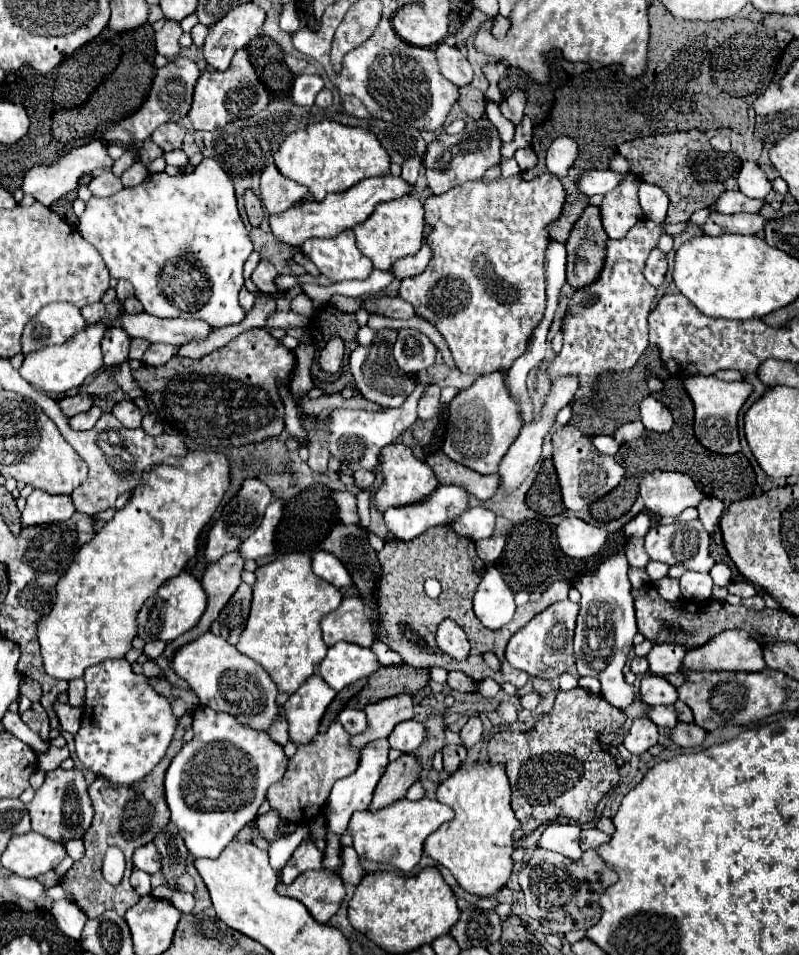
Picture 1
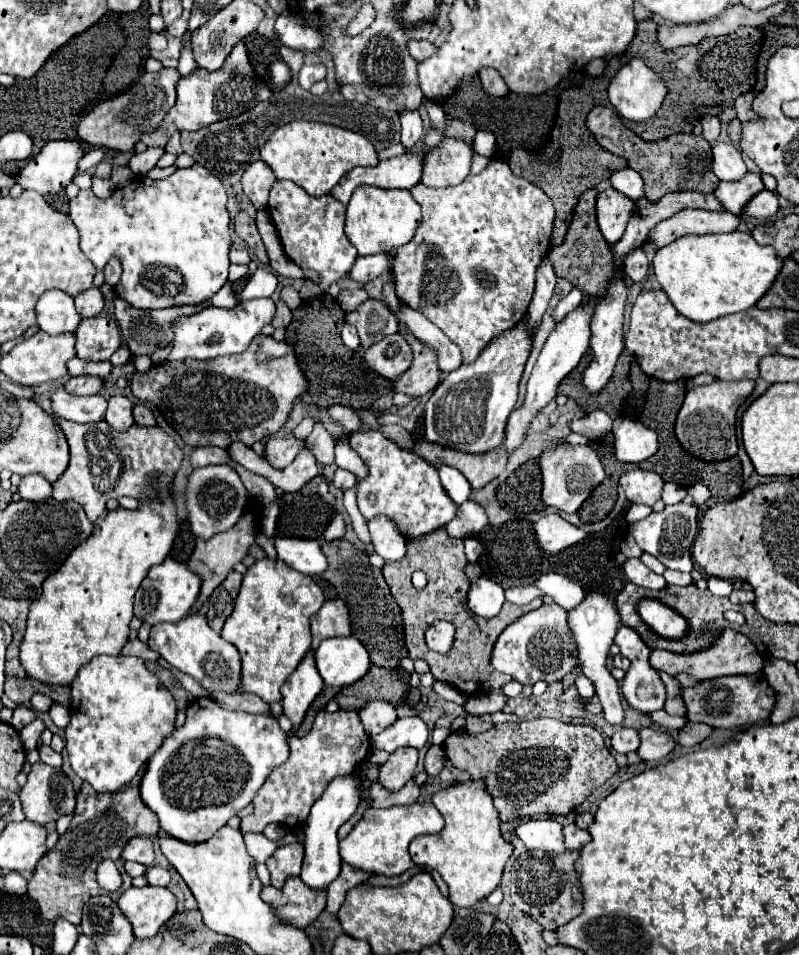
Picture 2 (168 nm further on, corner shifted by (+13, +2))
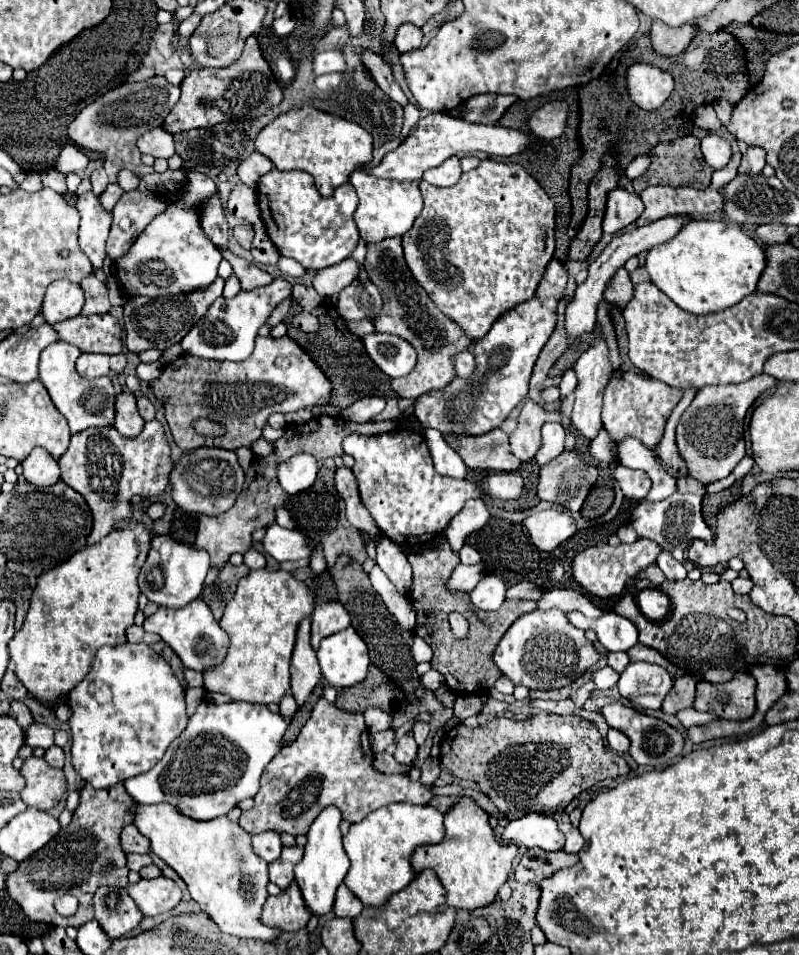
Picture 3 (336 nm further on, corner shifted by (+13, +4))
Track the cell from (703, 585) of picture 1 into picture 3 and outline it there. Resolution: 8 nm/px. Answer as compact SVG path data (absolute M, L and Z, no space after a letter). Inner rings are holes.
M665 549L657 555L657 565L665 573L665 577L671 579L671 581L679 581L679 579L685 579L687 577L685 565L681 561L673 559L673 555L669 551L665 551Z

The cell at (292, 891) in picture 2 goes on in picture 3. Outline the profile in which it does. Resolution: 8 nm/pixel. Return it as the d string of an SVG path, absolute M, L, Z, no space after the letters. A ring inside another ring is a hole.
M291 883L281 895L267 899L261 913L261 923L281 931L299 931L307 925L309 917L311 913L305 907L299 885Z

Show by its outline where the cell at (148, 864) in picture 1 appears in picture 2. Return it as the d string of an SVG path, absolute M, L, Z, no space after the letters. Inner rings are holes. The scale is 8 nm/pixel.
M137 835L133 837L125 849L123 849L123 861L137 861L145 867L151 867L153 865L153 859L155 859L155 851L153 851L153 841L151 837L147 835Z

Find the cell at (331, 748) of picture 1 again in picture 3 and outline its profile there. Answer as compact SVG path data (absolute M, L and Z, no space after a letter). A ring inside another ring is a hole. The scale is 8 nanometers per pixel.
M319 699L311 711L311 717L299 731L297 739L283 747L277 757L265 767L261 777L261 789L255 795L255 805L249 811L243 811L239 817L239 823L243 829L247 829L251 835L263 833L263 831L277 831L277 833L289 833L293 837L307 835L311 823L315 817L329 805L335 805L343 817L349 823L359 823L365 815L371 811L389 805L389 803L417 803L417 805L429 805L433 799L431 787L423 785L421 781L411 781L409 775L389 775L379 773L373 767L373 749L369 745L369 731L363 721L363 713L349 713L337 709L327 699Z

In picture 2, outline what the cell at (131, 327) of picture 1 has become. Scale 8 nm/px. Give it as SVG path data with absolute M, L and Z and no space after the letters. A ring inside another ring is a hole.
M251 299L245 303L235 305L233 309L219 309L219 307L205 307L197 315L181 317L173 323L175 331L175 351L169 353L167 361L181 361L181 359L211 359L217 355L229 353L243 353L251 339L261 333L265 325L269 325L275 317L275 303L271 299Z

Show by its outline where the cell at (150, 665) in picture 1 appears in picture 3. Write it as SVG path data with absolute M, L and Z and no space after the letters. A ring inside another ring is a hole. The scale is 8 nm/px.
M131 625L127 629L127 641L129 643L147 643L147 645L153 645L159 639L161 637L157 637L155 633L145 633L145 629L139 627L139 625Z

